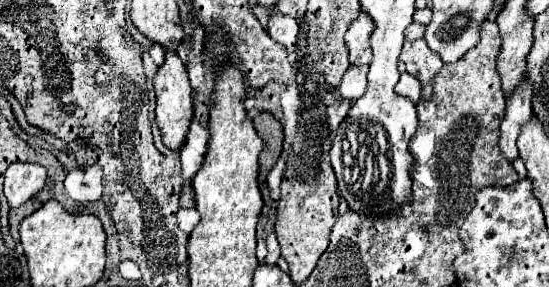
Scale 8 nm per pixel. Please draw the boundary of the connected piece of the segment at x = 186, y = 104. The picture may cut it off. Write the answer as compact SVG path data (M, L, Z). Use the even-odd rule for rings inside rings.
M165 53L165 63L159 67L155 79L155 93L157 93L157 109L155 109L155 121L159 125L161 131L161 139L165 143L165 147L169 147L171 151L179 153L181 145L185 143L191 119L193 119L193 89L189 85L189 77L187 77L187 69L183 65L183 61L177 57L177 53Z

